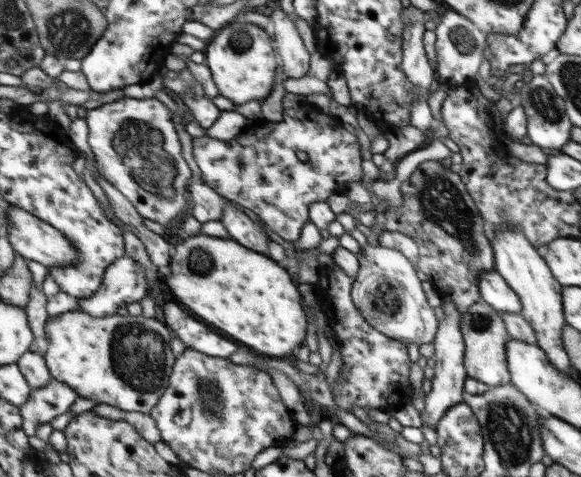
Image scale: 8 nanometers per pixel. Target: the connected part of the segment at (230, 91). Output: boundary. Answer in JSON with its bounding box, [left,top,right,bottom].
[205,20,280,105]

